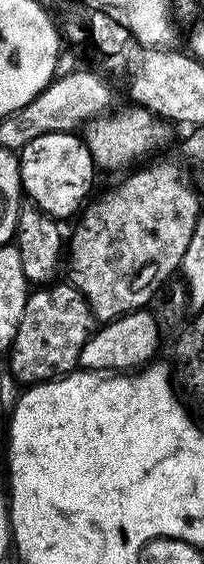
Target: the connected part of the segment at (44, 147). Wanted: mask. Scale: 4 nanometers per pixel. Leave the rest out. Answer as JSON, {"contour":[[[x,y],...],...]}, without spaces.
{"contour":[[[64,130],[35,136],[31,144],[19,151],[17,163],[24,197],[52,218],[66,220],[90,201],[95,165],[84,137]]]}

